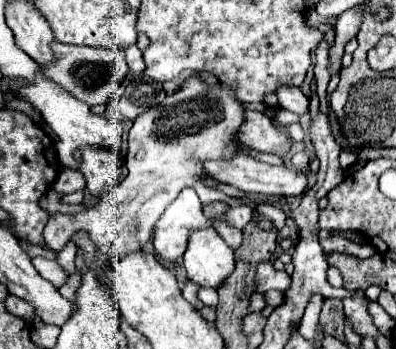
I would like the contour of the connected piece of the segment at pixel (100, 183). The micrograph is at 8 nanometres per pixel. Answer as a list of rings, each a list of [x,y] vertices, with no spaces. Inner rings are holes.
[[[85,146],[79,160],[79,170],[87,180],[87,190],[95,196],[105,188],[115,188],[121,182],[121,160],[113,150]]]

